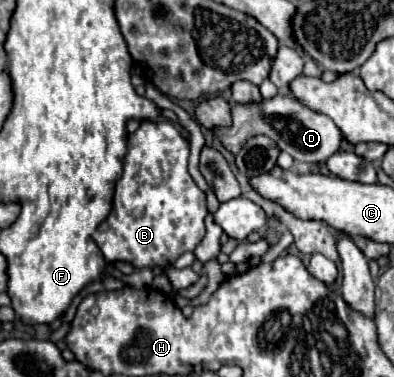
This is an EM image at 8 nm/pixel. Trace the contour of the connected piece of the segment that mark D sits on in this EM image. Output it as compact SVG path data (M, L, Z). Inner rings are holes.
M278 92L274 98L268 98L262 102L250 102L250 104L234 104L232 102L230 114L232 114L232 124L212 128L212 132L222 142L222 146L226 150L230 150L232 154L238 154L248 138L252 138L256 134L264 134L264 136L272 138L280 146L280 150L288 152L294 160L324 162L334 152L338 152L340 142L342 142L340 130L328 116L302 106L288 92Z

